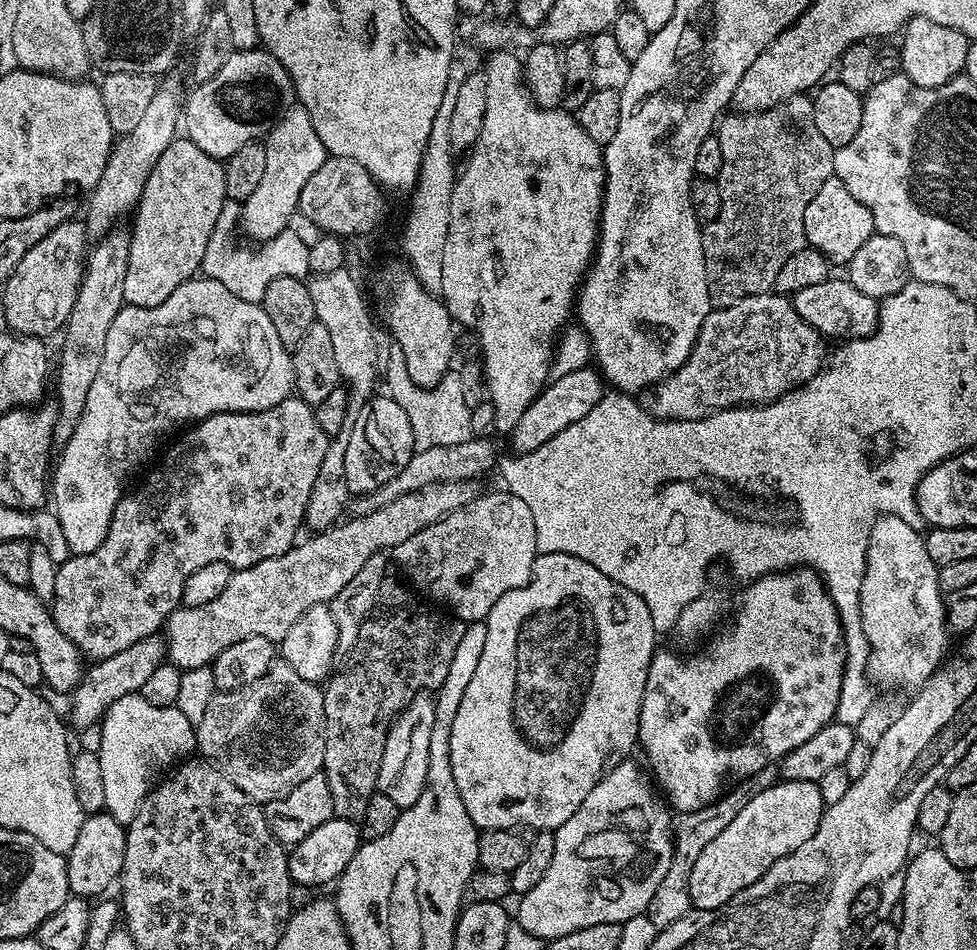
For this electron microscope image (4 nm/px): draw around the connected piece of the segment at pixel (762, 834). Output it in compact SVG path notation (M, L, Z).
M780 780L762 790L762 794L753 798L739 812L738 818L734 818L734 822L730 822L730 826L726 826L726 830L722 830L722 834L718 834L718 838L714 838L714 842L710 842L706 850L702 850L698 862L694 862L694 871L691 872L688 883L693 909L715 910L728 904L742 890L746 890L746 886L754 886L754 882L758 882L758 878L762 878L762 874L766 874L766 870L770 870L770 866L774 866L778 858L786 858L786 854L798 850L802 842L812 837L814 830L818 830L818 822L824 817L825 807L819 783Z

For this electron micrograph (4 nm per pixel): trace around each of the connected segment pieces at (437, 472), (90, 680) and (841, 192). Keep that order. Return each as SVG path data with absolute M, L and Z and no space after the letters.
M471 438L468 441L455 443L450 446L435 446L428 450L413 451L410 462L406 462L402 466L402 470L394 478L390 478L390 482L386 482L386 486L382 486L378 490L361 495L360 500L354 509L355 515L365 516L368 512L372 512L375 508L386 506L386 502L394 502L394 498L398 498L402 494L410 494L414 490L422 490L422 486L430 486L438 482L458 482L459 480L474 480L483 477L483 472L488 472L496 464L496 448L492 445L493 441L488 438Z
M154 635L134 642L134 646L126 646L126 650L110 658L95 661L80 677L80 683L70 693L70 721L72 720L73 729L79 730L99 724L111 704L123 696L137 695L141 686L146 683L146 678L150 678L150 673L158 670L158 666L165 663L165 660L165 641L159 635Z
M835 178L827 180L822 190L810 198L804 225L807 243L817 248L833 265L840 266L847 265L848 260L854 258L855 252L862 247L862 242L876 232L870 210L866 210L866 206L862 206L862 202L858 202L858 198L854 198L854 194L850 194L850 190L846 190L846 186Z

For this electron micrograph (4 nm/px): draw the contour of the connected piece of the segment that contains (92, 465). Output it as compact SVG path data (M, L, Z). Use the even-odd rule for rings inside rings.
M193 278L182 282L166 302L162 302L153 308L143 308L129 304L121 308L120 313L114 318L110 330L106 337L106 350L102 353L102 366L98 369L98 374L94 377L94 383L90 386L90 394L86 394L86 406L82 410L82 418L78 418L78 426L74 434L62 446L61 454L54 464L54 471L50 476L50 500L54 505L54 511L61 523L63 533L66 534L66 541L71 555L85 556L102 546L106 538L106 530L110 530L110 518L120 501L120 497L125 495L126 487L124 483L128 480L128 475L151 454L156 448L156 443L163 438L167 432L172 432L175 428L183 429L193 422L205 420L215 412L261 412L270 410L270 406L278 406L288 396L293 395L296 386L296 375L292 365L292 352L286 346L282 346L282 338L278 338L274 325L270 323L270 318L266 310L254 301L243 301L237 294L232 294L226 286L218 281L207 278Z

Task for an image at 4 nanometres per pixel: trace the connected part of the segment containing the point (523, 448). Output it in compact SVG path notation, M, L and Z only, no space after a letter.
M584 366L569 374L555 377L545 385L543 391L536 396L518 420L518 425L512 430L510 441L517 455L532 453L539 446L545 445L555 434L561 433L566 426L573 425L579 419L590 414L601 397L601 373L592 366Z

